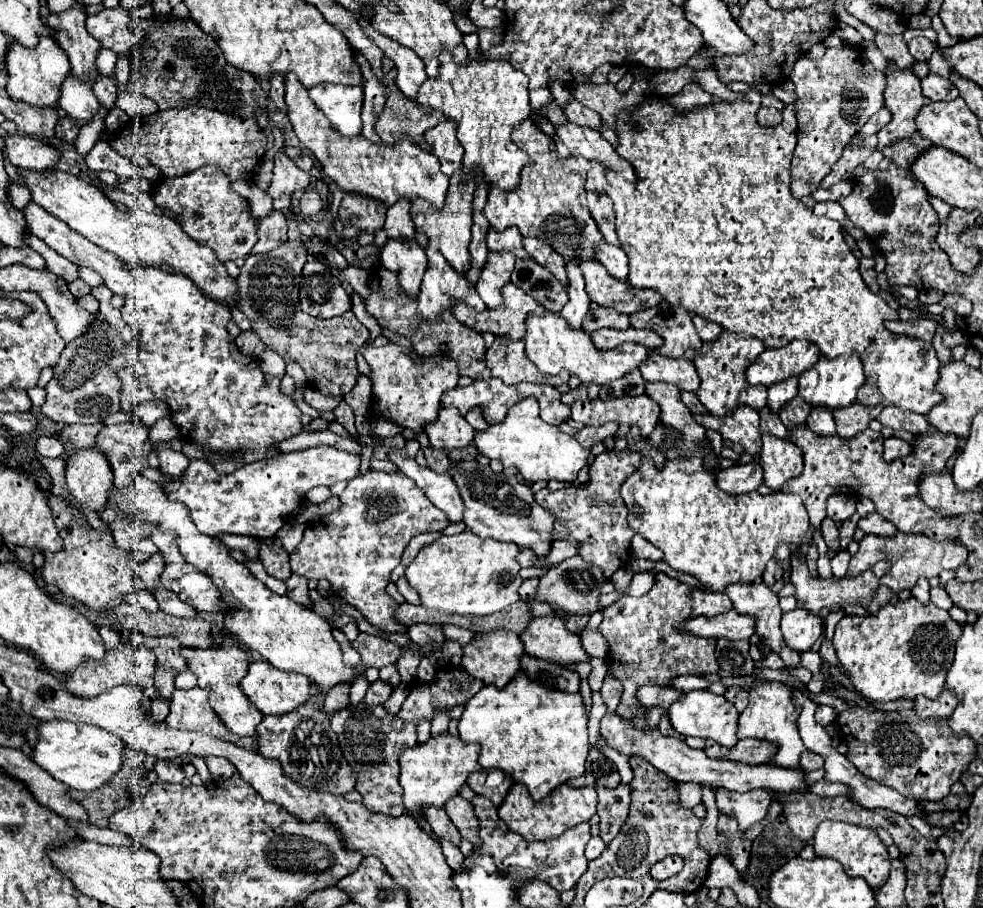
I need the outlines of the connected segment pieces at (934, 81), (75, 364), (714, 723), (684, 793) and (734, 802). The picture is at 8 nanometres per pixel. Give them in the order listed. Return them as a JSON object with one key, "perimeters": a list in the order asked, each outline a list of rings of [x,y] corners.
{"perimeters":[[[[929,74],[921,80],[921,88],[923,88],[923,96],[927,96],[929,100],[937,102],[937,100],[955,100],[959,96],[957,88],[943,76],[939,74]]],[[[97,318],[89,328],[73,342],[65,346],[57,366],[53,368],[53,380],[45,386],[47,400],[41,406],[41,412],[55,422],[63,424],[95,424],[103,422],[107,416],[121,410],[121,380],[117,372],[125,366],[125,348],[127,344],[115,332],[115,328]]],[[[693,690],[693,692],[683,694],[675,704],[671,704],[669,718],[671,718],[673,728],[683,736],[713,738],[721,746],[735,746],[739,742],[739,738],[737,738],[739,712],[735,710],[733,702],[725,700],[723,696],[713,694],[709,690]]],[[[679,783],[679,797],[685,808],[692,809],[702,802],[701,787],[693,783]]],[[[713,790],[717,808],[735,816],[739,820],[739,828],[747,830],[751,824],[761,822],[767,814],[767,808],[771,804],[773,792],[759,790],[759,792],[723,792],[723,790]]]]}

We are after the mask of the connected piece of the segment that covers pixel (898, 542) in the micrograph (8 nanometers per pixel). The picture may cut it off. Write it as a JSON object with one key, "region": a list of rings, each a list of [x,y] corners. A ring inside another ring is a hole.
{"region":[[[897,532],[895,536],[887,536],[887,538],[875,536],[875,534],[865,534],[865,538],[859,542],[859,552],[849,562],[849,570],[845,576],[857,576],[879,560],[891,562],[891,570],[881,578],[880,584],[899,592],[905,588],[913,588],[919,578],[939,576],[941,570],[957,570],[967,560],[967,548],[963,544],[957,544],[951,540],[939,542],[939,540],[931,540],[923,534],[911,534],[911,532]]]}

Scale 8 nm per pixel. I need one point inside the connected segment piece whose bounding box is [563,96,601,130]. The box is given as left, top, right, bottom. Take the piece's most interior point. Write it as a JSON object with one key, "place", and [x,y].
{"place":[575,112]}

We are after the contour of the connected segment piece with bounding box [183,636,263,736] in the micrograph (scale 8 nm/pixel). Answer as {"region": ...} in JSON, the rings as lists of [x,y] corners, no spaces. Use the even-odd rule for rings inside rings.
{"region":[[[225,636],[225,640],[221,644],[213,644],[207,650],[201,648],[183,648],[183,656],[187,660],[189,670],[197,676],[199,686],[201,688],[209,688],[209,700],[211,706],[215,708],[215,712],[219,714],[219,718],[223,720],[223,724],[239,736],[249,736],[255,734],[255,728],[259,724],[259,720],[263,718],[263,714],[259,712],[259,708],[255,708],[251,704],[251,700],[247,700],[247,696],[241,692],[239,682],[247,672],[249,666],[249,652],[245,652],[243,648],[239,648],[239,642]]]}

